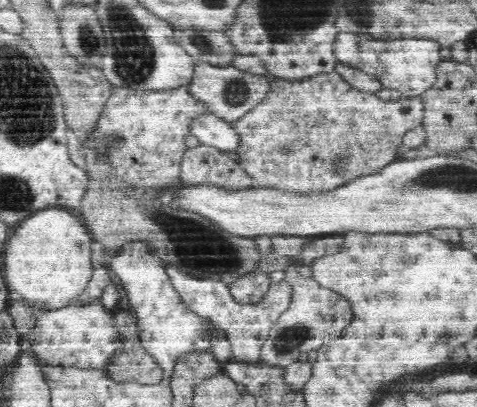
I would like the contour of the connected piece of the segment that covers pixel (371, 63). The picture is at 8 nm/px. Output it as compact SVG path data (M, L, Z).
M340 32L333 42L333 54L339 65L361 70L379 79L384 87L399 91L403 97L423 96L436 80L436 68L442 61L439 43L424 38L406 38L383 42L366 34Z

